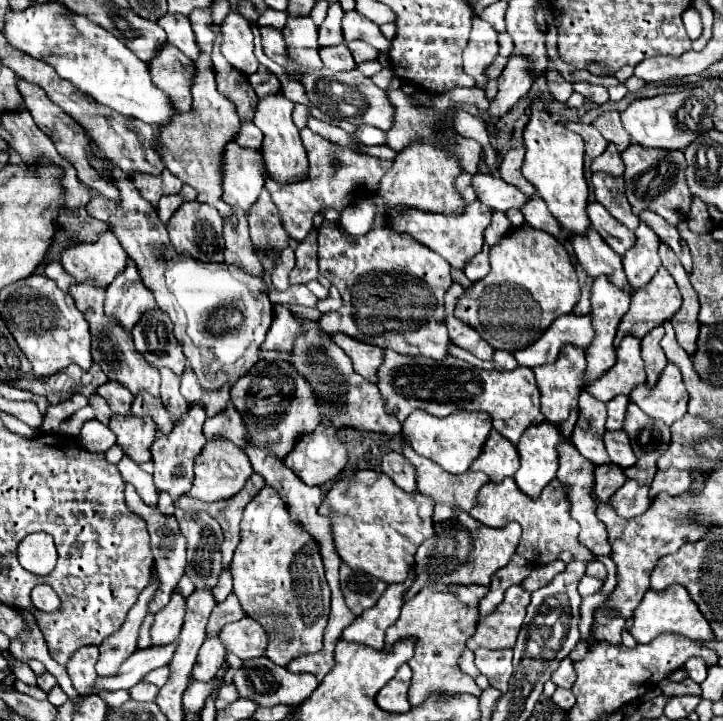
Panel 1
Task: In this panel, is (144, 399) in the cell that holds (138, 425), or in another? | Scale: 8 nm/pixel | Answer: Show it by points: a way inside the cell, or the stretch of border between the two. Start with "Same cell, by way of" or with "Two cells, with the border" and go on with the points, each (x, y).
Two cells, with the border (132, 414), (134, 416), (150, 415), (154, 419), (154, 422), (157, 424), (158, 434)

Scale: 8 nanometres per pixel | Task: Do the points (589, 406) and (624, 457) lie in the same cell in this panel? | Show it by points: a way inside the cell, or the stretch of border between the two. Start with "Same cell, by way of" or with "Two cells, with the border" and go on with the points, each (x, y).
Two cells, with the border (607, 431), (604, 434), (603, 443), (606, 452), (608, 453), (609, 459), (611, 460), (611, 463)

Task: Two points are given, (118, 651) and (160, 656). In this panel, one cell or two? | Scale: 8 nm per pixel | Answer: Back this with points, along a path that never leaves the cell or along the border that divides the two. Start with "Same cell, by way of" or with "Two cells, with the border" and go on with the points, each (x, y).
Two cells, with the border (99, 677), (107, 678), (116, 676), (116, 674), (119, 672), (120, 666), (124, 663), (124, 660), (127, 660), (138, 649)

